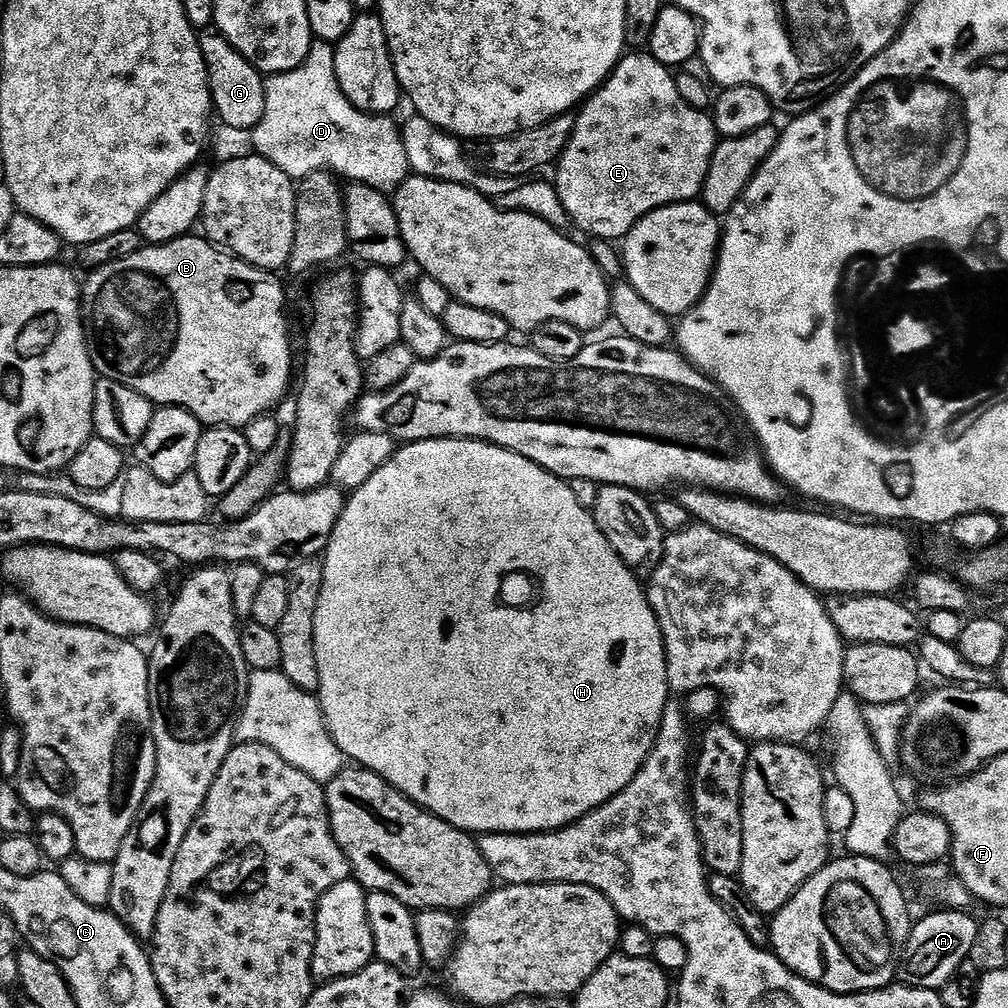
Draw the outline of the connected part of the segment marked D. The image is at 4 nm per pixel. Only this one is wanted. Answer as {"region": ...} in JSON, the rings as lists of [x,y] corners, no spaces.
{"region":[[[316,42],[309,49],[308,56],[296,68],[267,77],[264,86],[266,110],[250,132],[252,144],[256,147],[253,149],[265,160],[278,166],[278,170],[293,178],[318,172],[325,164],[330,171],[345,176],[345,181],[368,184],[372,188],[381,190],[395,190],[410,175],[401,125],[395,124],[391,115],[364,112],[349,102],[346,94],[342,94],[338,86],[338,78],[334,70],[335,57],[331,43]]]}

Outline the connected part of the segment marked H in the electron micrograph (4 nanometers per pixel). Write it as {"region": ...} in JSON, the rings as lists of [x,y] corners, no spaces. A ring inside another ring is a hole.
{"region":[[[441,436],[438,440],[413,440],[408,443],[395,441],[390,447],[388,455],[374,464],[355,482],[346,482],[339,485],[338,507],[334,523],[328,528],[325,544],[314,559],[316,566],[316,582],[312,589],[309,604],[308,621],[310,622],[312,649],[314,650],[315,666],[313,668],[314,687],[316,696],[320,699],[320,709],[330,722],[337,737],[344,740],[345,745],[351,746],[355,751],[364,752],[373,756],[378,763],[392,771],[404,796],[419,804],[426,812],[432,812],[455,828],[471,834],[491,834],[493,832],[555,832],[557,828],[565,828],[574,824],[587,812],[592,812],[602,806],[610,798],[614,798],[638,774],[638,770],[646,762],[646,758],[656,745],[656,735],[664,717],[664,710],[670,703],[670,689],[668,687],[668,651],[664,645],[664,631],[648,601],[645,585],[635,571],[625,564],[615,548],[596,524],[595,515],[580,505],[576,492],[567,479],[561,478],[555,472],[548,472],[541,464],[532,461],[532,457],[518,454],[511,448],[503,448],[497,444],[489,444],[487,440],[469,440],[467,438],[453,438]]]}

